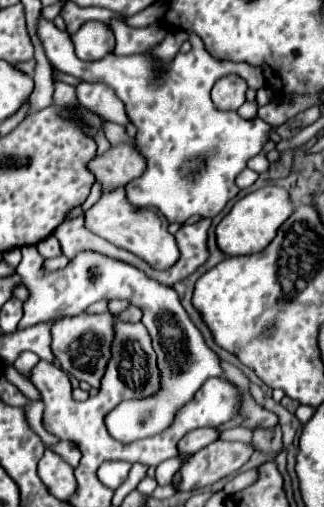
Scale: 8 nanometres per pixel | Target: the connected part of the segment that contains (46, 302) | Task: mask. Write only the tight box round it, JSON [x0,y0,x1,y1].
[16,246,222,442]

